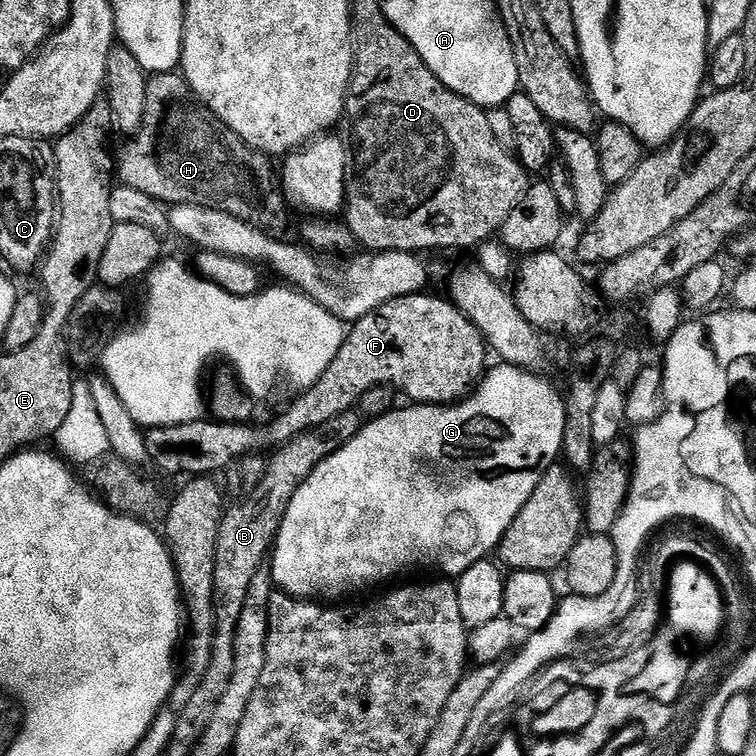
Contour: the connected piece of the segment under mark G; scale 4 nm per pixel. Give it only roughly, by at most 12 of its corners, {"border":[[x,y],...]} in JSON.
{"border":[[548,380],[368,420],[298,486],[270,553],[340,602],[459,578],[561,459]]}

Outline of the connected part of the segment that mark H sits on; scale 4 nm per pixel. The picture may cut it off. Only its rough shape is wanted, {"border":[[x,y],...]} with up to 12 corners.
{"border":[[183,75],[149,79],[123,187],[269,234],[290,208]]}

